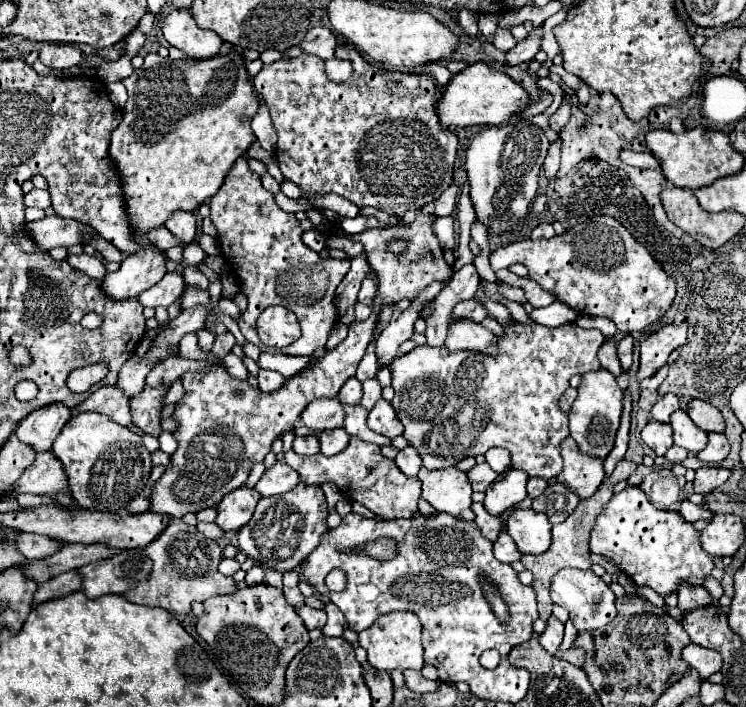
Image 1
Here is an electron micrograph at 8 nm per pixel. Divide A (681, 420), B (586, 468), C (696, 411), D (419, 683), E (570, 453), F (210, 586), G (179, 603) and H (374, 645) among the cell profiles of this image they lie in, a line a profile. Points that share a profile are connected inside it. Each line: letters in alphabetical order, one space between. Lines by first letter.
A
B E
C
D
F G
H

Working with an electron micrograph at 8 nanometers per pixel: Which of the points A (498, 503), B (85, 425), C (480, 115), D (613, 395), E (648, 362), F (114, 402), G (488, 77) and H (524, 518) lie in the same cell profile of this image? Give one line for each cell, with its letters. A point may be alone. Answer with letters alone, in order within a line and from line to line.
A
B
C G
D
E
F
H

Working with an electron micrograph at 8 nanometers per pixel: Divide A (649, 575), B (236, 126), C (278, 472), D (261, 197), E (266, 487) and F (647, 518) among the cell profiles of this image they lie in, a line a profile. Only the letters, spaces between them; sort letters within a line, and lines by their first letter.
A F
B
C E
D

